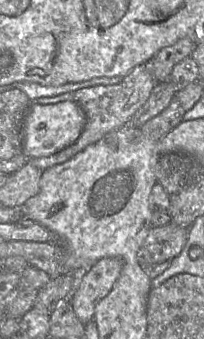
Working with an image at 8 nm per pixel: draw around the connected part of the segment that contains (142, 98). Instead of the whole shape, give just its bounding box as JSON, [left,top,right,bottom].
[29,63,156,170]

